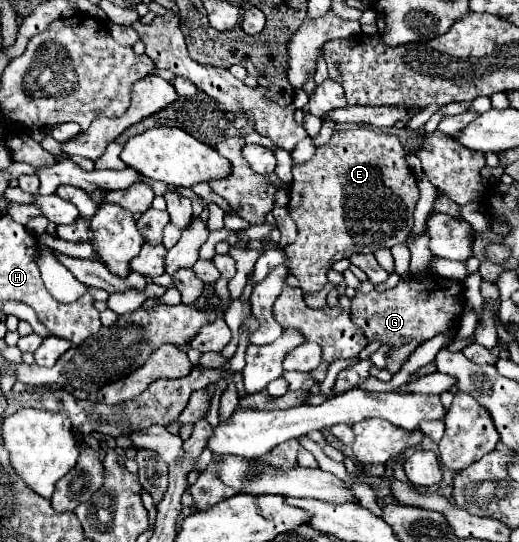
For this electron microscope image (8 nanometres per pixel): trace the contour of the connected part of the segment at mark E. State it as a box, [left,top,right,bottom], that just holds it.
[285,127,419,293]

